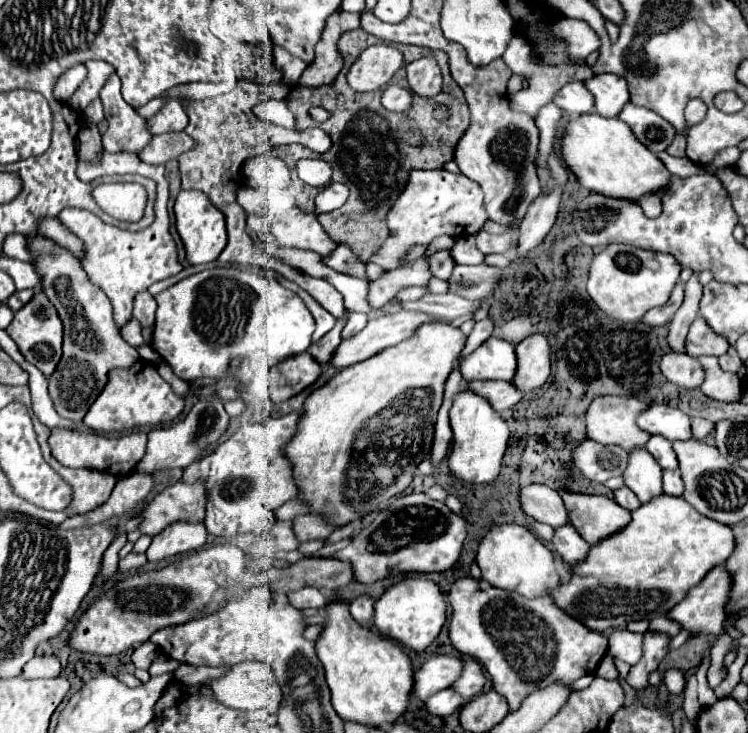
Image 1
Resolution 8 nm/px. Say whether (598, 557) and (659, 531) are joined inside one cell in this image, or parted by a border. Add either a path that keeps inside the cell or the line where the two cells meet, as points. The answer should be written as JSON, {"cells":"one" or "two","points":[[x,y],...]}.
{"cells":"one","points":[[627,545]]}

